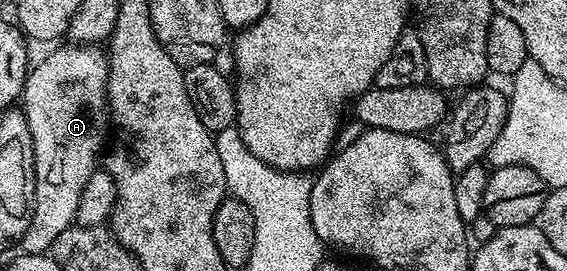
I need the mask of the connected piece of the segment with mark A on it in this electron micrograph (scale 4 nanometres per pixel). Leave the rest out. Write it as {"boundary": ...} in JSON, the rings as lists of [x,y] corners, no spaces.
{"boundary":[[[96,45],[65,46],[52,49],[57,51],[50,52],[37,67],[35,64],[24,82],[22,110],[30,125],[32,156],[36,162],[36,210],[18,244],[25,255],[51,252],[58,233],[73,226],[82,189],[98,169],[106,147],[107,54]]]}

